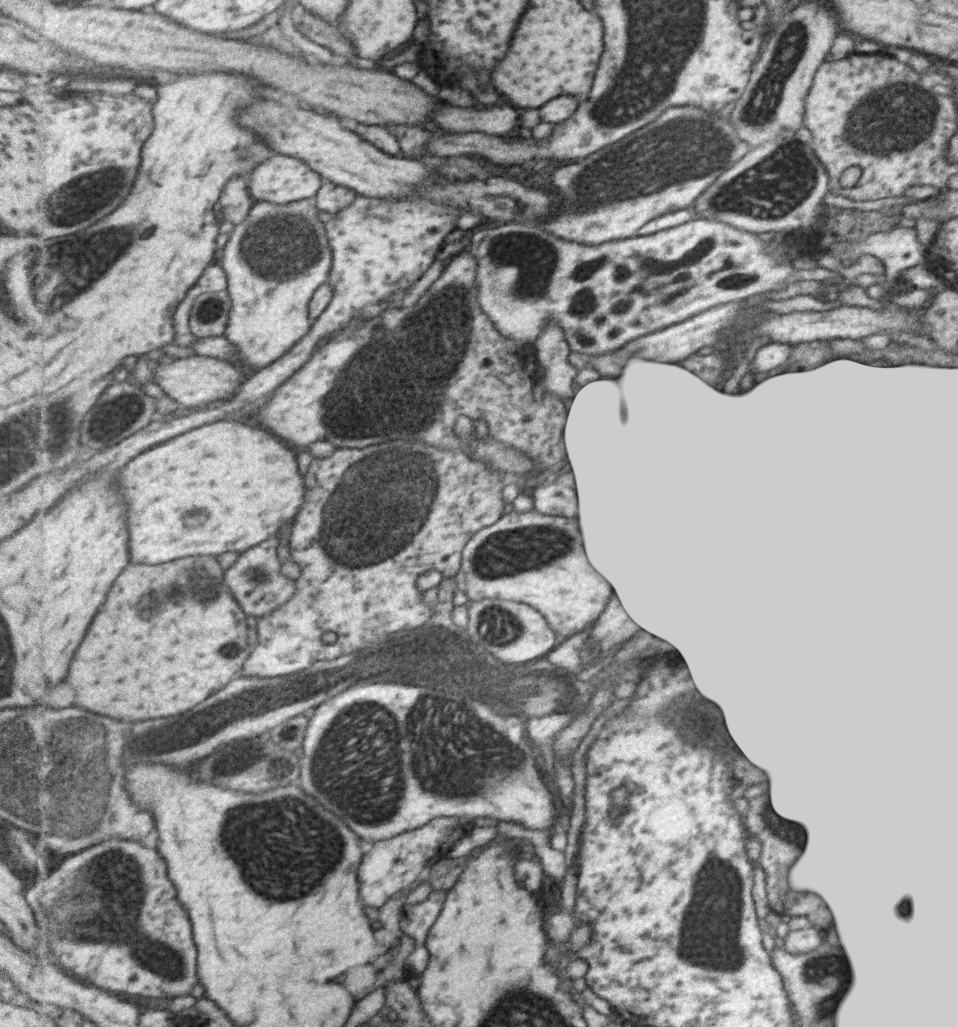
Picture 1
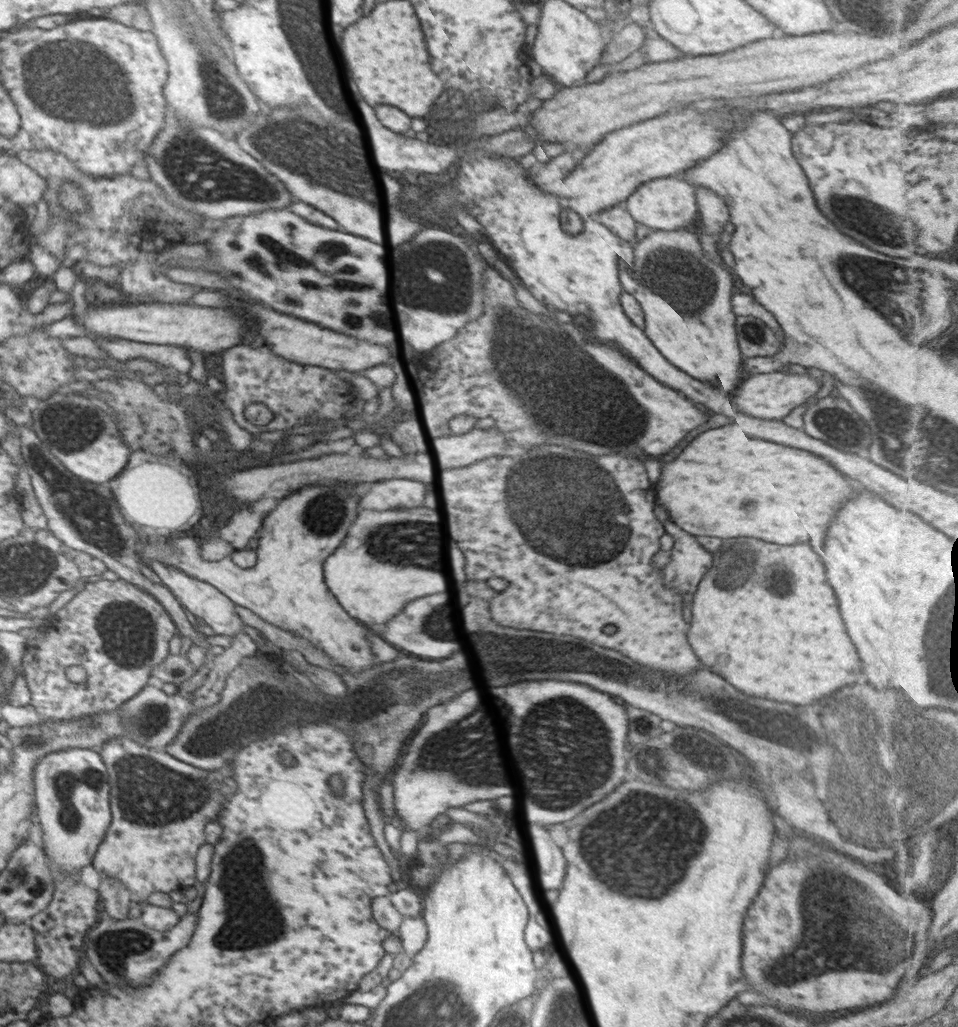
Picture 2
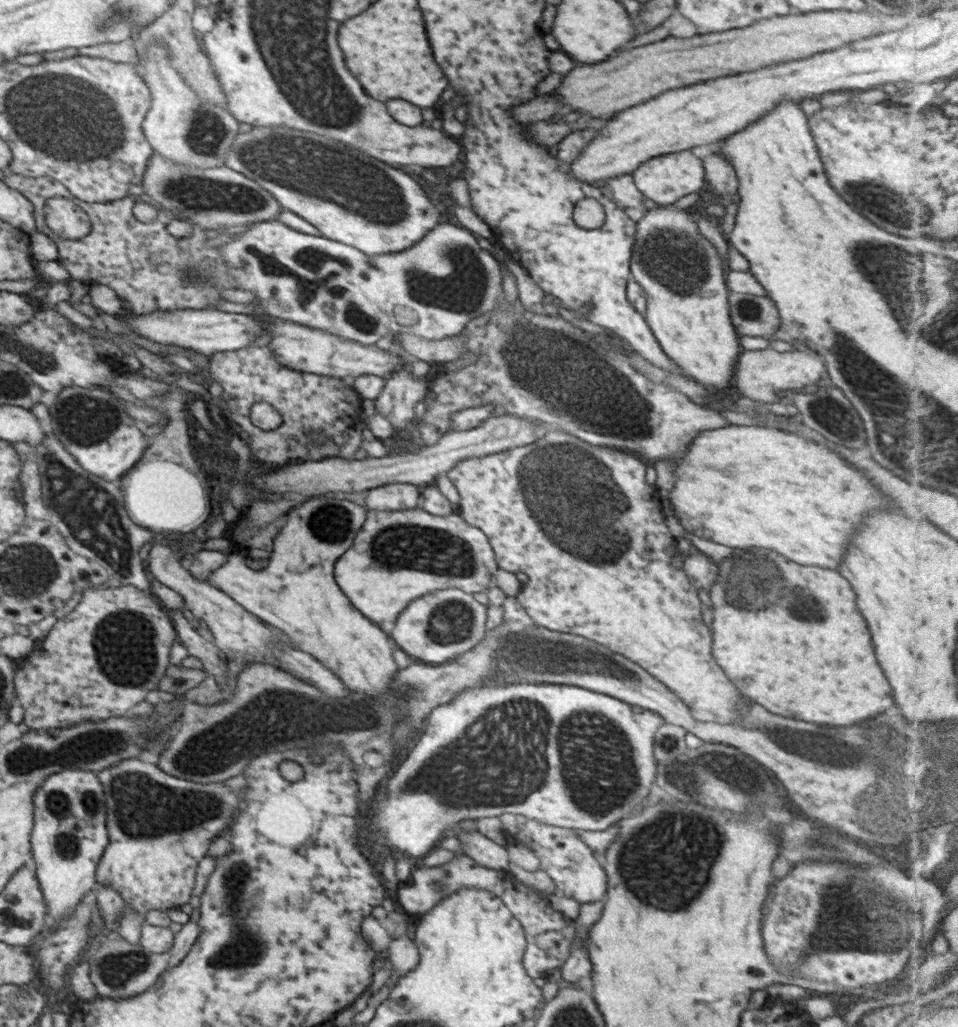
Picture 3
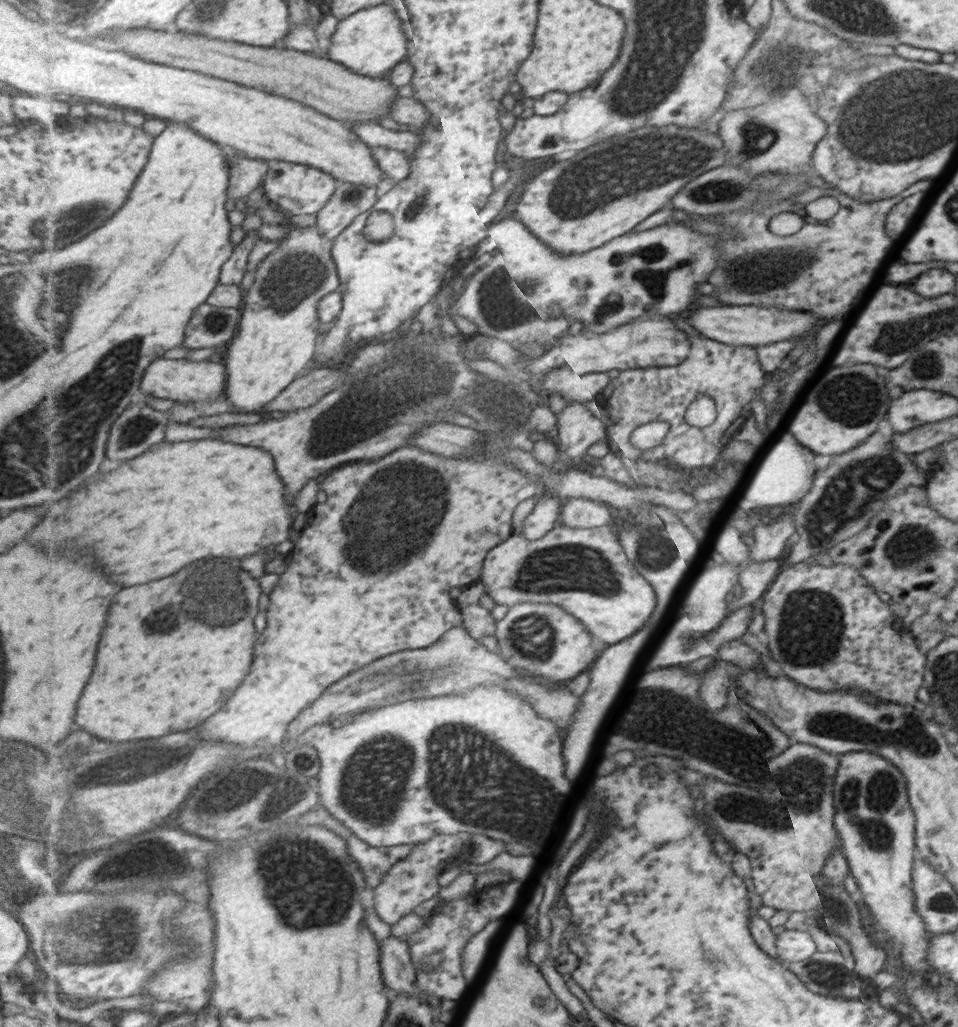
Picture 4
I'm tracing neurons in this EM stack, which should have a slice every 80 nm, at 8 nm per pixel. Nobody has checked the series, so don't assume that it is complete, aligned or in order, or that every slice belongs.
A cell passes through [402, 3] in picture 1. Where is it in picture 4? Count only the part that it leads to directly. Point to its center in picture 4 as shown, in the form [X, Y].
[373, 42]

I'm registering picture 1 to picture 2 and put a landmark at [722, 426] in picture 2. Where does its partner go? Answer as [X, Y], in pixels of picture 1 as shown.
[232, 425]

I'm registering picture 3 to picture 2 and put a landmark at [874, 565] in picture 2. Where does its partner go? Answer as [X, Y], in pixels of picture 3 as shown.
[892, 576]

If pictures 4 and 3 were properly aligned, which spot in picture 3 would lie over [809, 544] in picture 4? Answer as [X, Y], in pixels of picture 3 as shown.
[128, 564]

